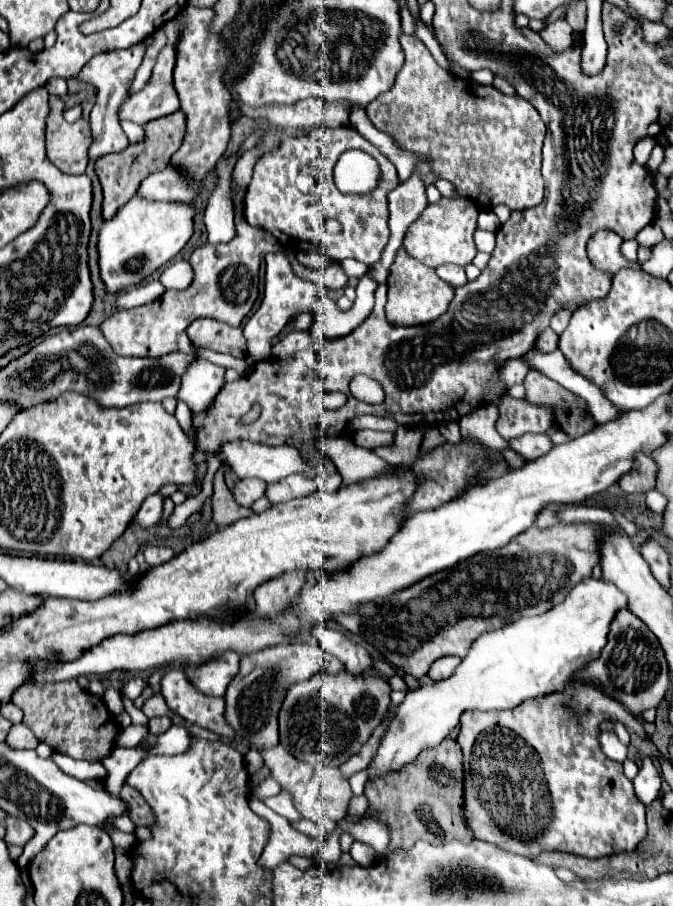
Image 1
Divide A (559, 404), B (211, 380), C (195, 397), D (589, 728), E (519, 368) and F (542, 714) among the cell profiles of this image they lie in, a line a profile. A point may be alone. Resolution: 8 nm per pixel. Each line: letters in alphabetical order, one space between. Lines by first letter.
A
B C
D F
E

